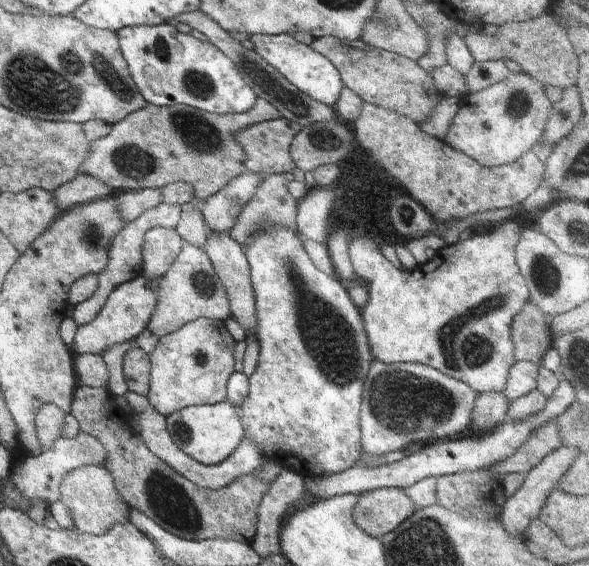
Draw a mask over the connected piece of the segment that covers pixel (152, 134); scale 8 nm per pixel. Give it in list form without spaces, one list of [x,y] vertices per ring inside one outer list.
[[[256,99],[256,104],[245,113],[217,115],[188,105],[157,107],[147,104],[143,109],[130,113],[120,122],[112,125],[110,134],[90,142],[90,150],[82,163],[80,173],[93,176],[110,188],[113,193],[125,191],[141,191],[144,189],[160,189],[178,181],[190,185],[193,189],[193,200],[204,201],[215,195],[235,176],[247,170],[246,153],[235,136],[245,128],[257,125],[262,121],[273,121],[281,114],[274,105]]]

